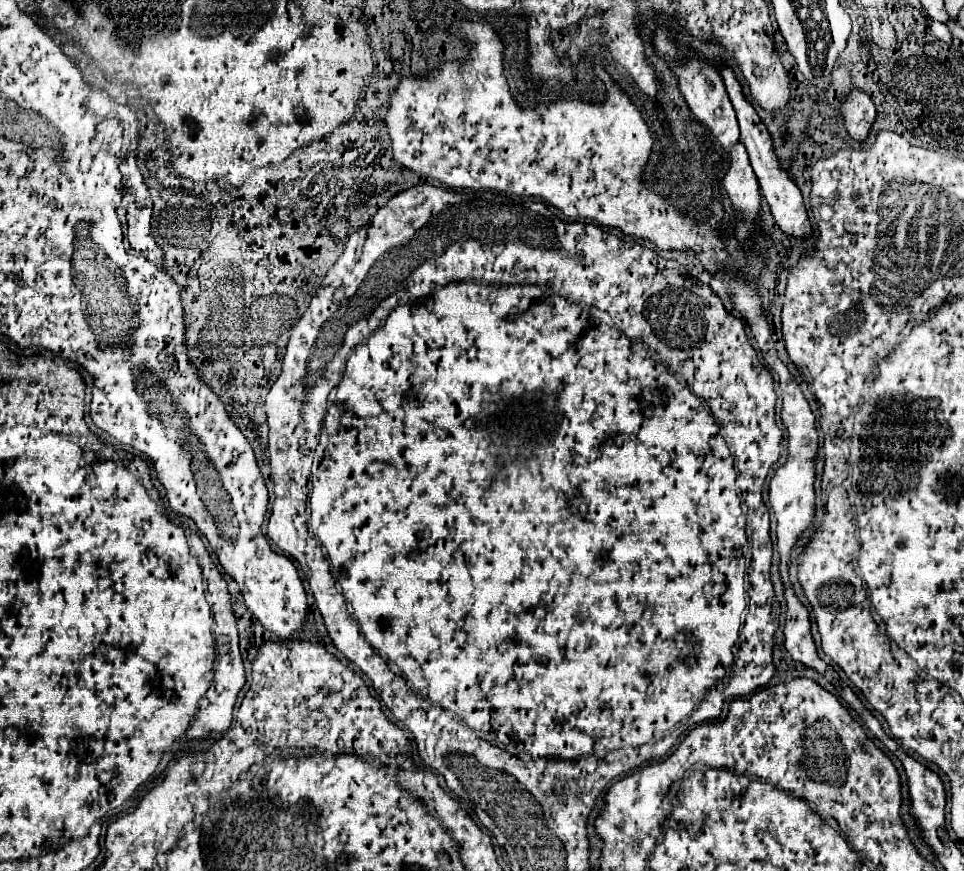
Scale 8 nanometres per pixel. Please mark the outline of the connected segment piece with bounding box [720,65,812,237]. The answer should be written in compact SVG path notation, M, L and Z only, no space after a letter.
M722 65L720 67L720 75L726 83L726 91L730 95L730 101L736 109L736 115L738 115L738 123L740 123L740 141L744 143L748 155L750 155L750 163L754 167L754 173L758 177L758 183L760 183L760 189L762 189L762 195L766 197L768 205L770 205L770 211L776 219L776 223L780 225L780 229L792 237L806 237L812 233L810 229L810 221L808 221L808 215L806 215L806 209L804 209L804 203L802 203L802 193L800 189L794 185L794 181L790 179L790 175L782 169L780 165L780 159L776 157L774 153L774 145L772 145L772 137L766 129L766 125L762 123L762 119L758 117L756 109L746 101L746 97L742 95L742 87L734 75L734 71L728 67L728 65Z

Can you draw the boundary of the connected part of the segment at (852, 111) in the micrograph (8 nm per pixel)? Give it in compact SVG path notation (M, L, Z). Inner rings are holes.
M854 89L846 95L842 103L844 105L838 107L838 113L844 119L846 131L852 139L866 141L868 131L876 119L876 107L872 105L872 99L866 93Z

